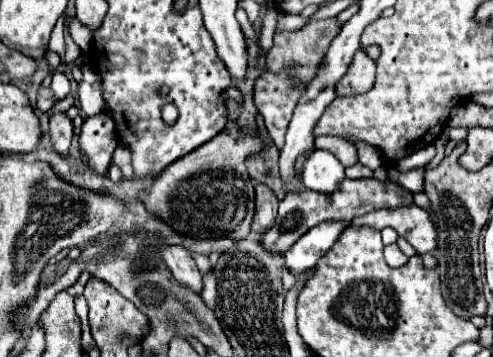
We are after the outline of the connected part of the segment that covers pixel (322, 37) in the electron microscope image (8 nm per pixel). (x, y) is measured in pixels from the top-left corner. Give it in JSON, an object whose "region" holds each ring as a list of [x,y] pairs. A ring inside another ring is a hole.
{"region":[[[335,17],[311,21],[301,31],[275,31],[275,35],[273,35],[275,43],[273,43],[273,47],[271,47],[271,51],[267,53],[267,59],[265,59],[267,71],[277,73],[277,71],[289,71],[291,67],[295,67],[291,77],[299,83],[309,83],[315,77],[319,63],[323,61],[331,41],[337,37],[339,31],[341,31],[341,23]]]}

